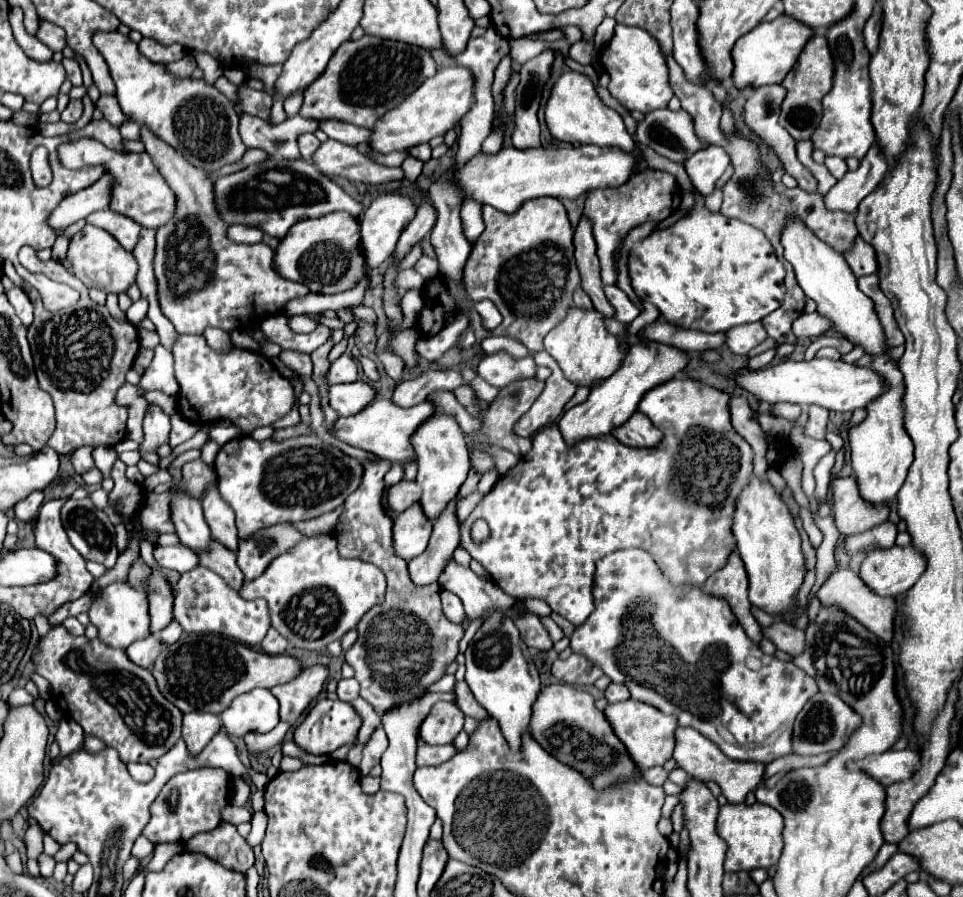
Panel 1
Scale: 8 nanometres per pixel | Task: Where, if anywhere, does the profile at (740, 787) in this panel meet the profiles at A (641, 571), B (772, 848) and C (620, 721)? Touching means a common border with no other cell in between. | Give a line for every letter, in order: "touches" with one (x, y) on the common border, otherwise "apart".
A: touches (719, 747)
B: touches (735, 802)
C: touches (674, 741)

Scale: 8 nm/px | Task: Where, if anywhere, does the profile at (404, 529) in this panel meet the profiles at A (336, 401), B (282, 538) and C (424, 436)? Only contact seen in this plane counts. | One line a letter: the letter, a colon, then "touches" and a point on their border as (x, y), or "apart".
A: apart
B: apart
C: touches (423, 514)

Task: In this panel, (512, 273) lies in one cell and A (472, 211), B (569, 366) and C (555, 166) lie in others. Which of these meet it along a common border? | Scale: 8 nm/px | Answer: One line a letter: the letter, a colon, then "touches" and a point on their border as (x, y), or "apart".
A: touches (483, 223)
B: touches (555, 326)
C: touches (522, 203)

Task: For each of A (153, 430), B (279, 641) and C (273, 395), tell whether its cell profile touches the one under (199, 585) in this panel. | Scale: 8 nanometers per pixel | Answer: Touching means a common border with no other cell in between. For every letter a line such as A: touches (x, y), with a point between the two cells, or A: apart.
A: apart
B: touches (264, 637)
C: apart

